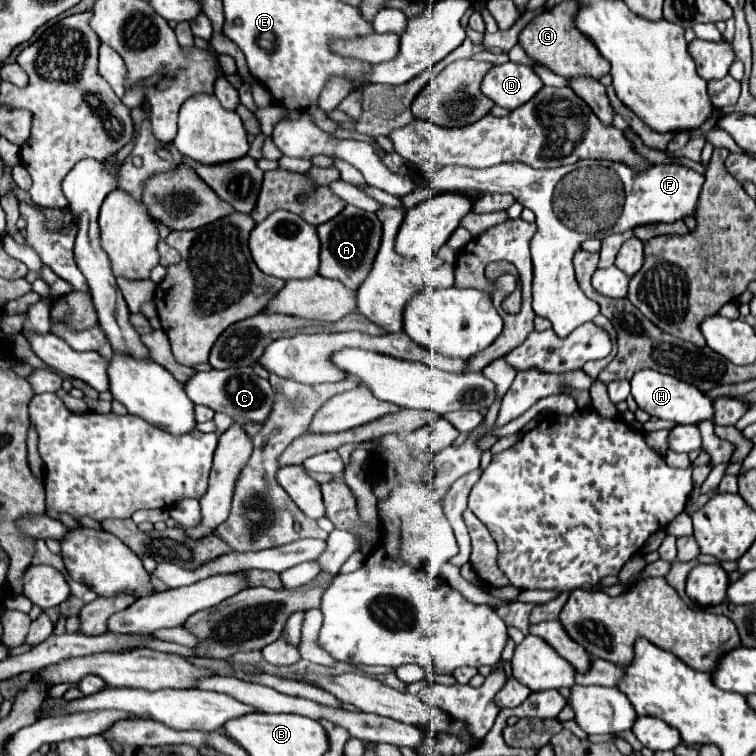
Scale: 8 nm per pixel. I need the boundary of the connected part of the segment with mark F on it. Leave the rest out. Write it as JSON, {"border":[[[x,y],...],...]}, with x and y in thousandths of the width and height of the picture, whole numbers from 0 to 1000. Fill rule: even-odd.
{"border":[[[766,212],[755,220],[721,225],[710,225],[697,217],[660,217],[639,225],[591,220],[570,233],[560,233],[557,228],[546,228],[544,233],[549,233],[549,243],[554,243],[554,249],[673,254],[687,270],[708,280],[710,307],[702,317],[704,407],[710,418],[718,418],[731,429],[734,442],[742,447],[792,415],[792,402],[776,394],[761,370],[758,339],[769,331],[769,320],[776,315],[824,310],[851,296],[901,291],[919,280],[927,246],[933,241],[927,230],[896,214],[861,217],[861,222],[843,228],[829,217],[808,212]],[[803,238],[821,238],[821,246],[806,249]]]}

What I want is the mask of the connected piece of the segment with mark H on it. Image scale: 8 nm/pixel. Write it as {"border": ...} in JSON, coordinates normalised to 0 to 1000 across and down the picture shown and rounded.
{"border":[[[848,489],[835,500],[835,524],[840,526],[843,537],[853,542],[861,553],[885,556],[901,563],[940,556],[940,550],[946,548],[943,529],[935,521],[930,521],[925,513],[919,513],[919,508],[909,508],[903,503],[896,503],[890,497],[866,489]]]}

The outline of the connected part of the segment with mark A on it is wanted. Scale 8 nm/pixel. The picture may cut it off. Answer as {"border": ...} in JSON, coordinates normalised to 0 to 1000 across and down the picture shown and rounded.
{"border":[[[456,272],[454,280],[443,286],[443,291],[419,299],[419,310],[425,317],[422,362],[430,368],[454,370],[456,378],[472,384],[488,362],[504,323],[504,294],[499,291],[499,286],[493,280],[480,280],[470,272]]]}

